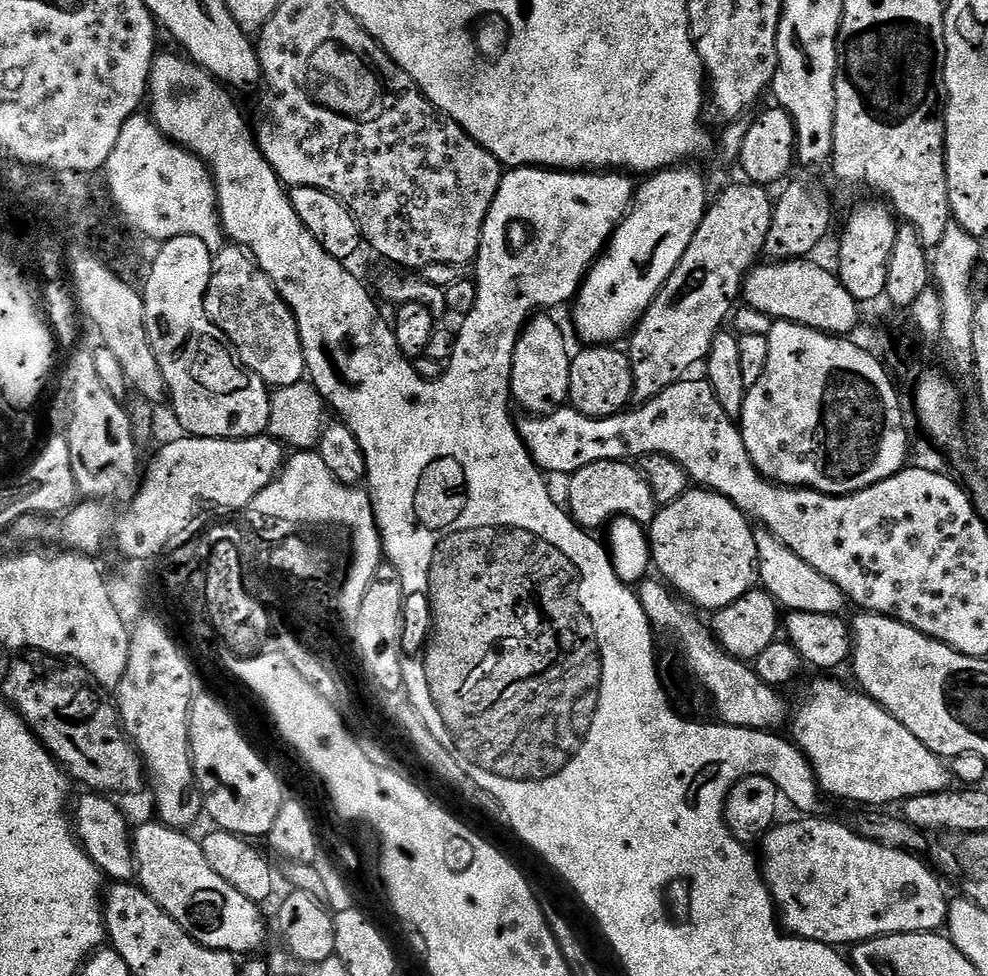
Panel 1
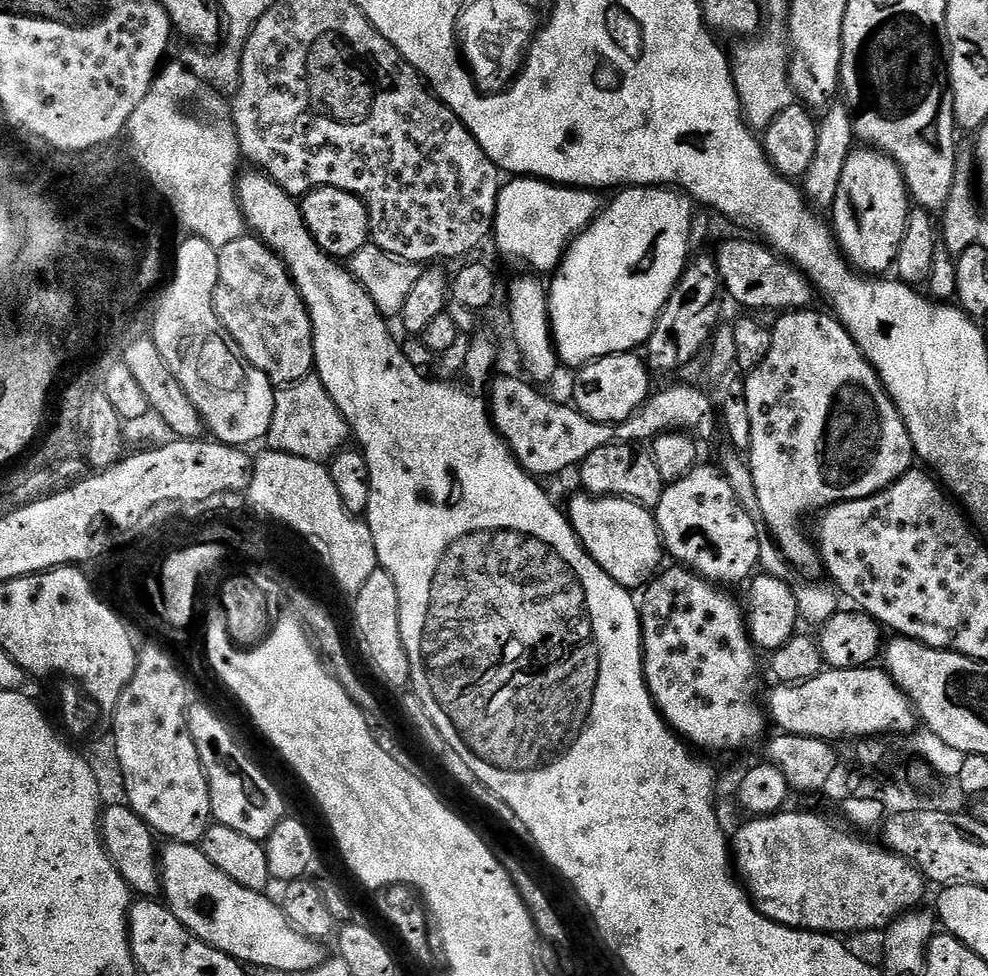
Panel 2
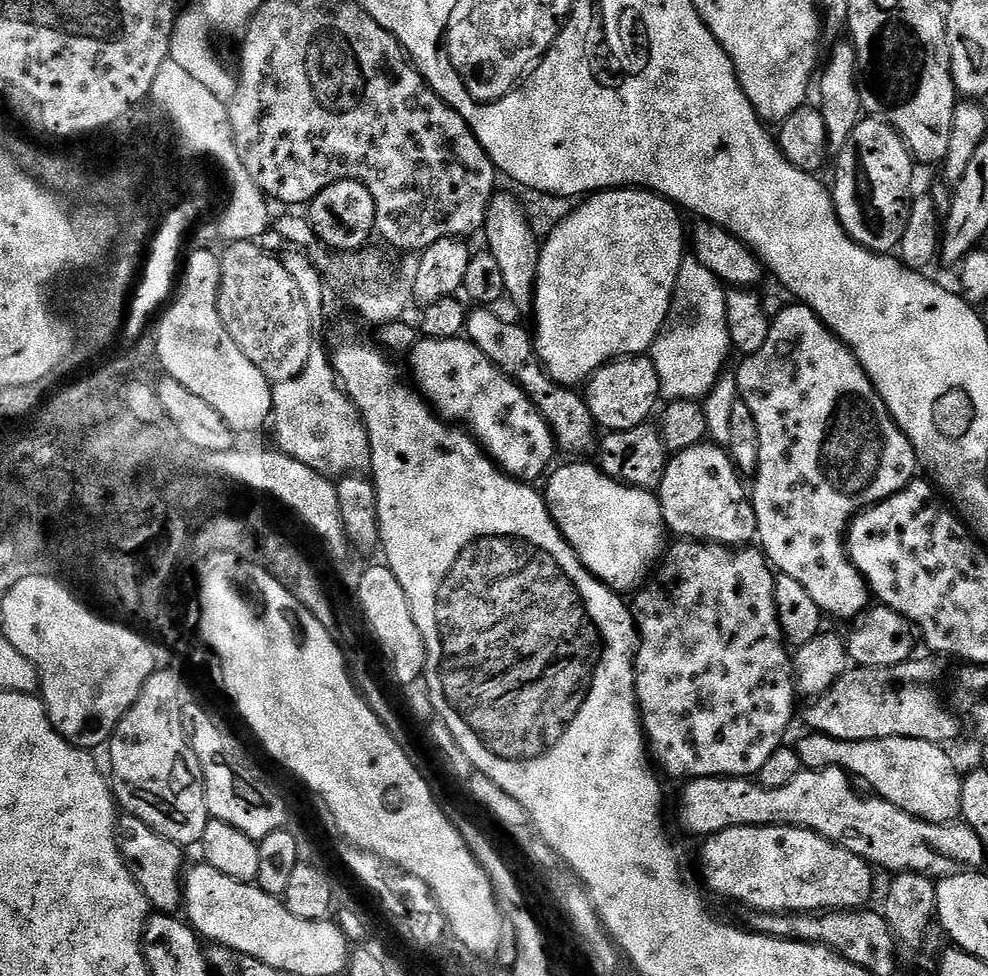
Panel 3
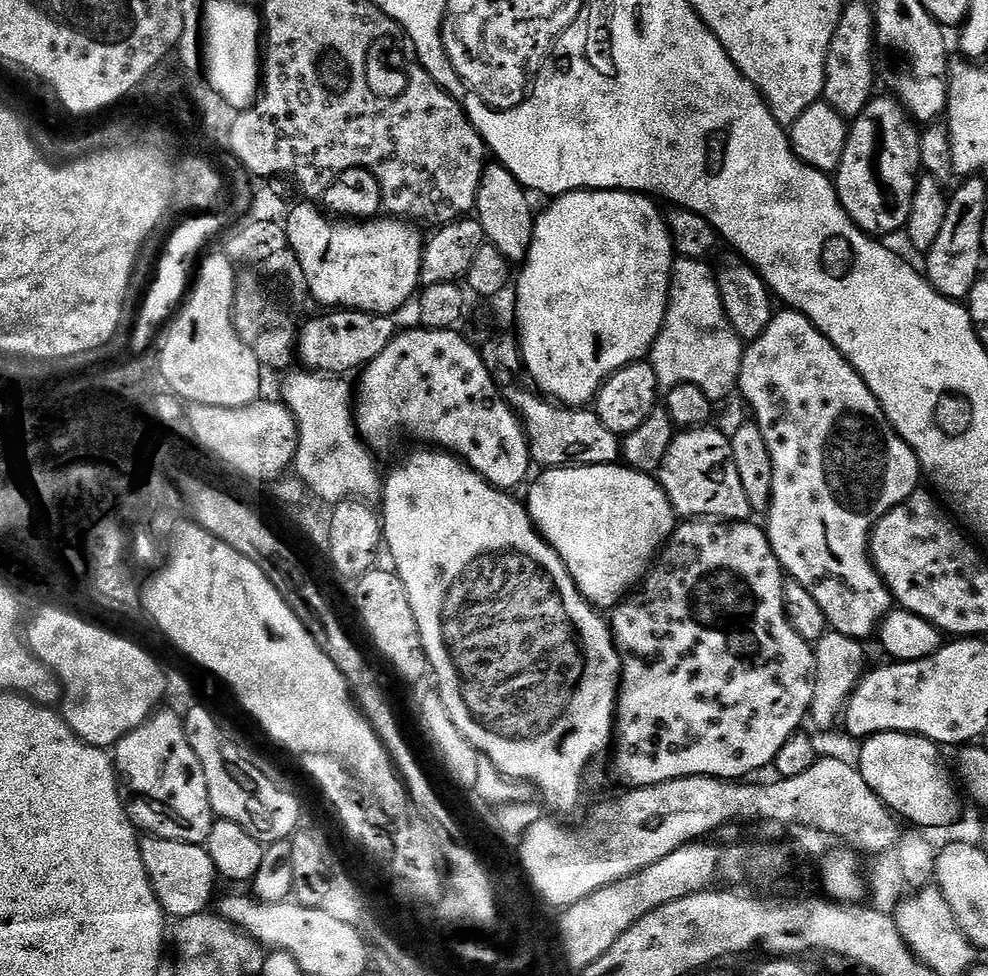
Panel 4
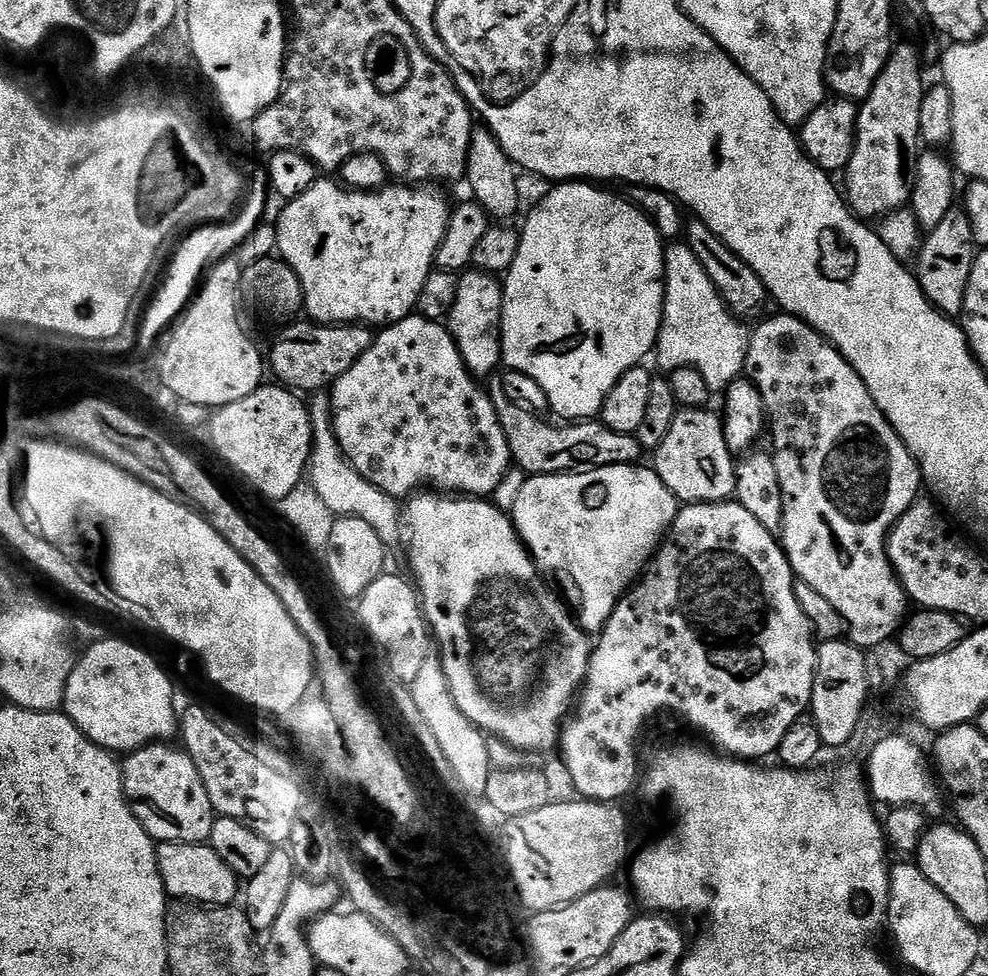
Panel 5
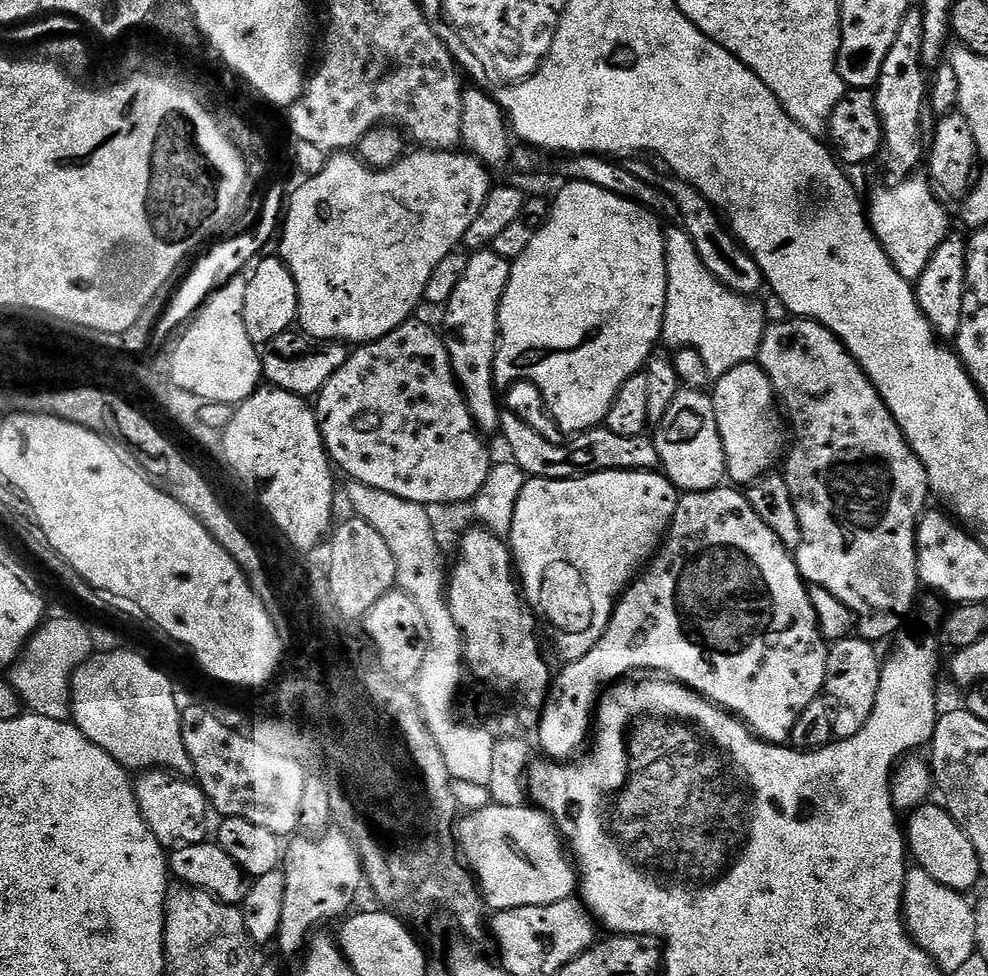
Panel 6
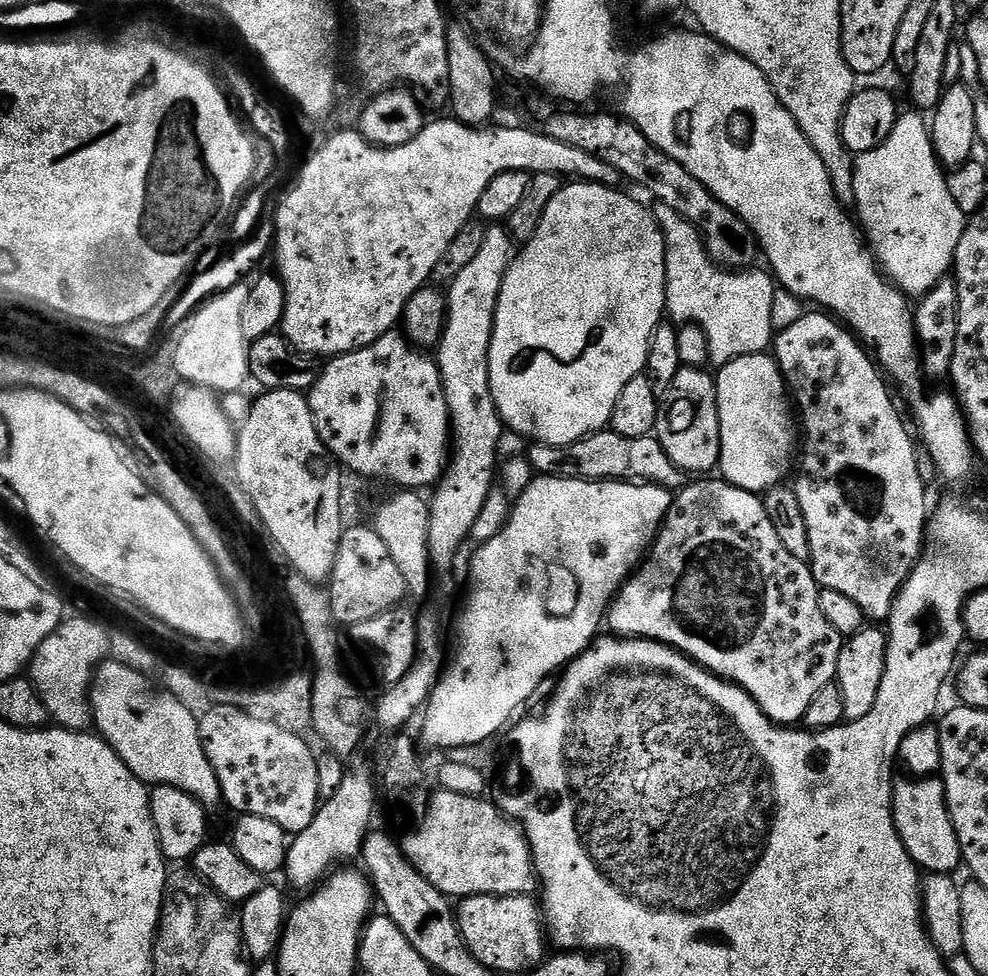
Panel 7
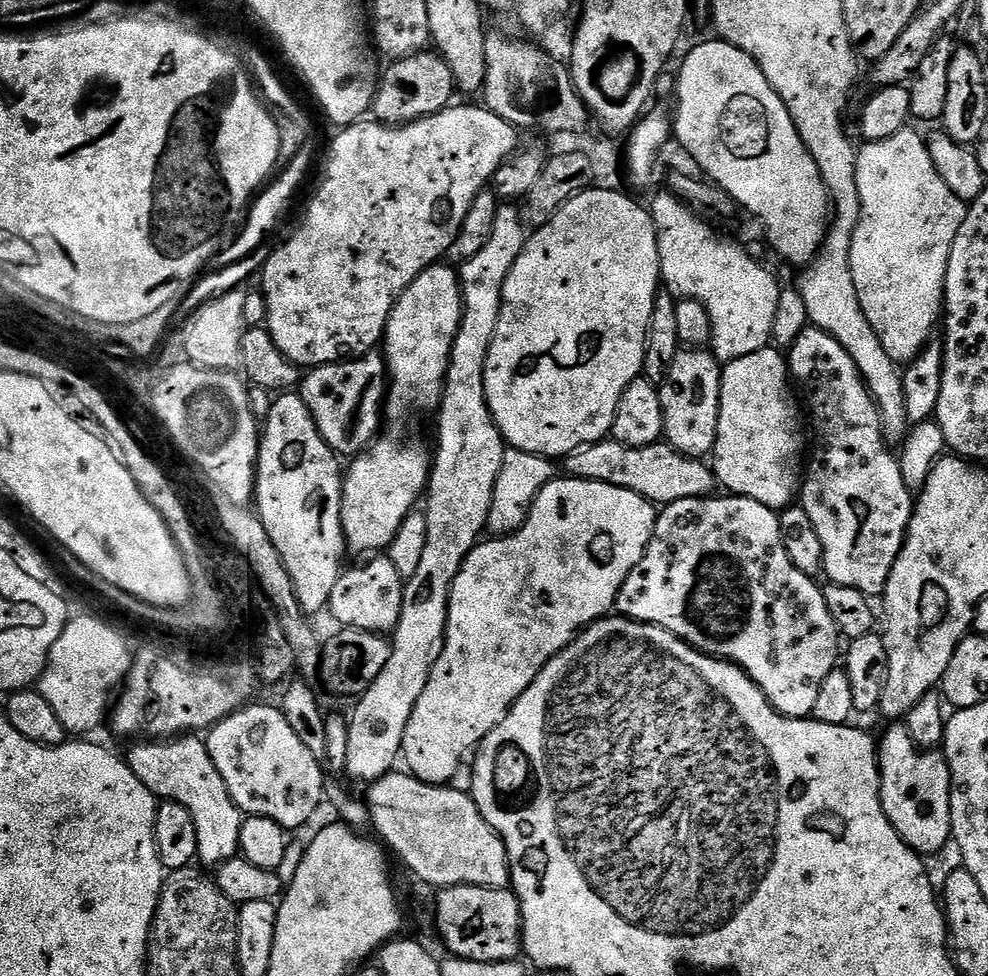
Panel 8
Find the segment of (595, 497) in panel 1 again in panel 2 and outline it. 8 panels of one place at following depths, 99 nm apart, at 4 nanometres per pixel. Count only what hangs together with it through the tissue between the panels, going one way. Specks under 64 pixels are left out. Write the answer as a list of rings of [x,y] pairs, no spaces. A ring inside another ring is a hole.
[[[613,442],[602,446],[578,465],[579,472],[580,484],[584,487],[581,489],[587,495],[620,496],[649,510],[656,509],[666,487],[662,474],[658,474],[658,466],[654,466],[651,451],[639,444]]]

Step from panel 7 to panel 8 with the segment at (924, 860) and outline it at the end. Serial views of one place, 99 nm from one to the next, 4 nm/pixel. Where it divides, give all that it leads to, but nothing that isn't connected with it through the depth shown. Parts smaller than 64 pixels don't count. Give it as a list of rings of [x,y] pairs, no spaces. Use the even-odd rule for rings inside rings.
[[[896,722],[889,726],[884,737],[878,740],[880,757],[880,801],[882,810],[900,835],[921,857],[929,858],[944,847],[949,847],[952,840],[950,822],[950,766],[948,759],[940,750],[919,748],[910,738],[903,723]]]

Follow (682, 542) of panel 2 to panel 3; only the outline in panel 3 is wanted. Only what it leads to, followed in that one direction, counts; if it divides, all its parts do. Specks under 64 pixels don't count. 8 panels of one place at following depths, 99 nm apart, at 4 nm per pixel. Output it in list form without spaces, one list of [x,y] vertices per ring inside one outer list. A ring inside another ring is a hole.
[[[705,442],[698,446],[690,446],[686,450],[675,453],[669,459],[664,477],[658,489],[664,525],[668,527],[673,537],[685,540],[703,540],[706,544],[723,544],[725,546],[748,546],[757,539],[756,515],[752,509],[746,484],[736,465],[732,463],[732,457],[723,447],[711,442]]]

